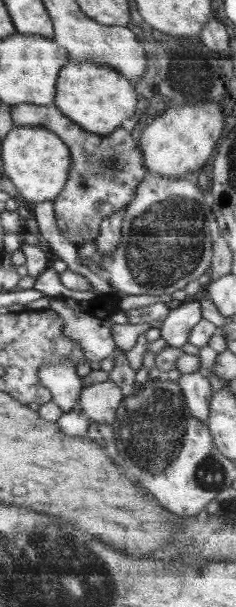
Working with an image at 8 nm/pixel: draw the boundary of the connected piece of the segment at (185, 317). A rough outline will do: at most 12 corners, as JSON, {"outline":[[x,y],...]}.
{"outline":[[199,295],[170,309],[161,338],[182,347],[204,318]]}

